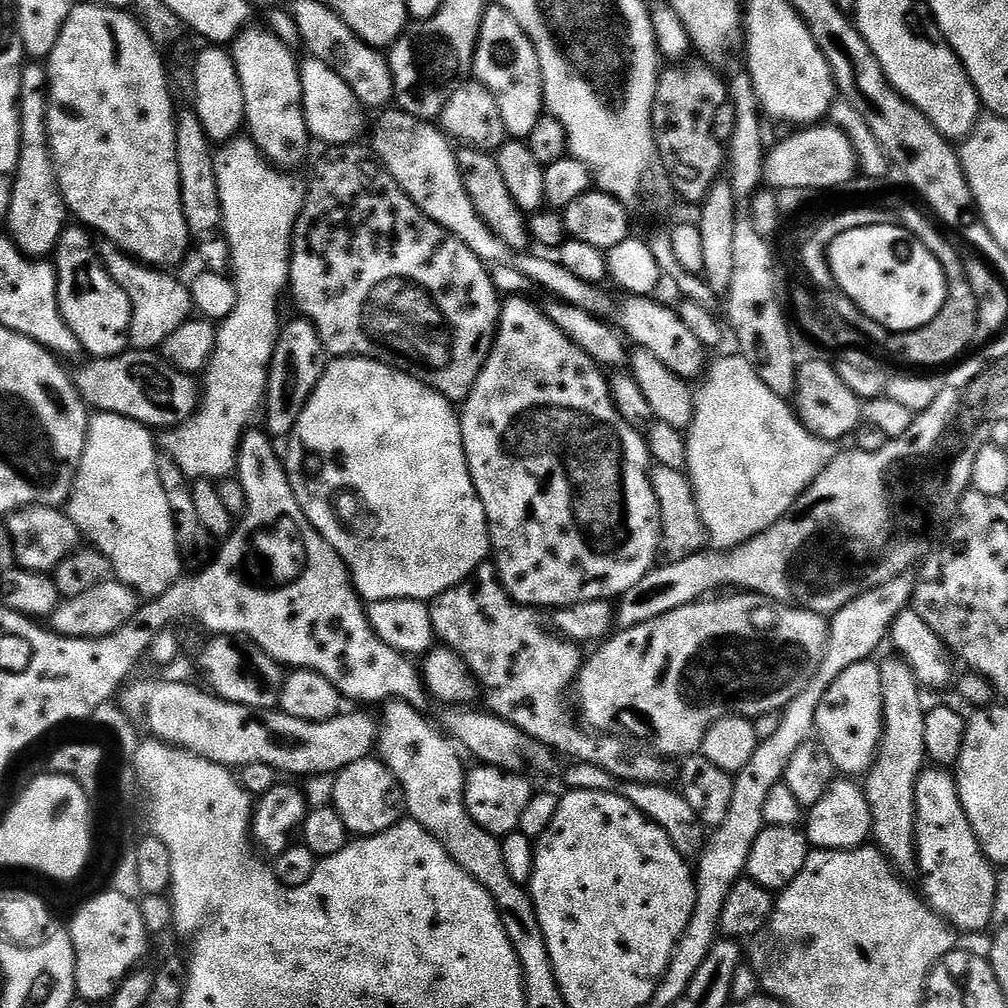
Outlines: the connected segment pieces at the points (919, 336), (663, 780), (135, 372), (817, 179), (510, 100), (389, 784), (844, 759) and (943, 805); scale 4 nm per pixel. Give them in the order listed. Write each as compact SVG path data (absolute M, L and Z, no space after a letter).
M925 214L920 220L911 220L906 227L916 239L931 248L934 258L938 258L938 262L942 266L949 289L962 288L964 300L948 299L942 306L942 310L938 310L935 318L926 322L926 326L913 332L899 333L895 337L896 352L906 363L917 364L920 368L936 368L939 364L948 363L951 365L953 362L959 361L969 351L967 348L975 342L976 336L978 337L980 326L978 301L974 298L974 290L968 287L968 275L964 269L965 257L960 256L959 250L940 233L941 225L931 215Z
M495 563L481 564L471 580L463 580L458 586L446 590L446 594L437 596L431 601L430 607L436 640L441 645L451 648L467 665L468 671L472 673L479 687L483 691L484 688L488 691L487 711L518 726L518 730L525 732L530 739L542 742L561 757L573 756L571 758L573 761L596 764L620 781L667 786L673 783L674 764L671 759L661 758L648 750L641 750L629 741L611 734L597 738L587 727L582 726L574 711L573 701L572 704L568 701L568 695L571 692L573 695L574 685L580 679L580 670L585 662L585 657L580 656L581 645L573 644L572 641L565 640L563 636L550 630L545 617L543 620L540 617L543 615L537 609L513 600L500 581L500 573L496 571Z
M125 350L118 356L101 357L91 361L89 368L75 369L76 389L91 409L114 412L153 430L167 430L189 420L199 407L200 388L195 377L174 367L157 351Z
M820 122L815 126L804 126L793 136L786 135L767 149L764 179L773 189L782 188L841 188L858 176L856 151L850 138L831 122Z
M498 2L489 3L482 20L480 41L476 44L476 60L472 64L472 71L475 79L485 84L490 94L496 96L508 136L531 137L532 131L546 112L540 55L526 30L518 26L518 18L514 18L514 14L510 14L510 10L506 10Z
M379 758L359 760L335 773L330 804L342 814L342 822L346 822L349 833L356 838L377 836L399 824L406 816L404 791Z
M863 660L838 674L834 686L826 690L822 706L818 706L816 732L837 773L848 778L860 778L872 769L884 736L882 678L875 663Z
M932 766L921 776L918 785L918 868L922 873L924 871L924 892L922 888L923 899L927 900L929 906L934 909L942 919L948 921L953 928L964 932L984 932L992 924L992 919L996 916L996 872L991 860L986 858L986 854L980 848L978 838L970 826L970 822L964 813L964 807L960 801L960 795L956 789L956 778L951 771L941 770L939 767Z

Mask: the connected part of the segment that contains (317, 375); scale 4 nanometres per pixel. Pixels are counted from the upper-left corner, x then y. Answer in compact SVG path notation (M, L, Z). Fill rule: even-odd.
M295 318L283 325L280 329L280 337L276 343L274 350L274 358L270 362L270 370L268 371L268 394L262 405L262 420L266 425L266 431L273 438L287 438L291 436L292 431L296 429L296 425L300 423L302 418L302 410L306 410L306 406L310 402L310 398L314 394L314 390L318 386L318 382L324 376L326 367L326 353L324 343L320 337L320 332L316 329L315 324L311 324L303 318Z

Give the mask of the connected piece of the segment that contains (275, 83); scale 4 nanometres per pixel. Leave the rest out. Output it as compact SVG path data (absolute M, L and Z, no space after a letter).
M249 26L230 45L234 66L242 82L246 132L268 161L281 170L296 170L308 156L308 133L303 112L303 88L297 53L267 27Z

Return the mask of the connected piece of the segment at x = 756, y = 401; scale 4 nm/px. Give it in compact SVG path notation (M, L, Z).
M735 355L724 356L721 360L713 359L709 363L702 379L699 381L698 387L695 389L696 414L692 419L691 427L686 430L686 443L688 446L686 475L692 481L693 490L696 491L698 510L702 514L702 522L706 526L711 543L720 550L737 548L740 544L745 544L747 540L754 539L770 526L777 524L796 505L796 499L816 481L818 474L822 474L822 470L826 470L826 466L832 461L838 451L837 445L833 441L824 440L821 436L815 436L813 432L809 432L803 420L794 411L793 405L785 397L774 394L774 390L770 390L770 386L766 386L766 382L762 382L762 378L758 378L754 366L744 355Z

